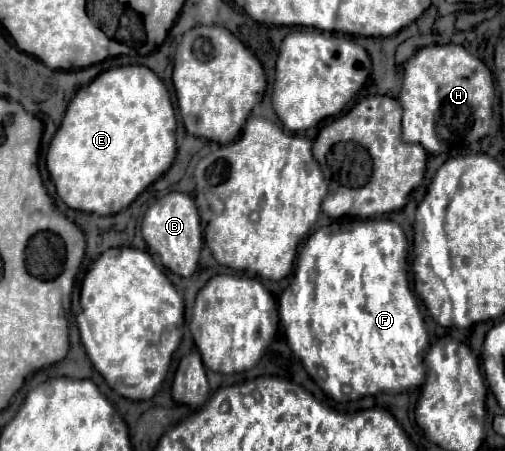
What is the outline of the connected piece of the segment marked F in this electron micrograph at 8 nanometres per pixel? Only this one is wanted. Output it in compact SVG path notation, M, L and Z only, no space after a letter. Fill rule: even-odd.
M341 218L341 220L335 220L331 226L323 226L323 228L315 230L307 238L307 242L301 246L291 284L279 298L279 318L285 328L286 341L291 346L292 352L295 352L295 356L303 362L307 374L317 382L317 386L333 400L351 402L351 400L357 400L357 398L369 396L369 394L381 394L381 392L399 394L409 388L419 388L424 383L424 356L425 349L429 346L429 336L427 336L425 322L419 312L417 300L409 288L409 278L407 278L405 268L407 268L407 238L405 238L401 226L389 219Z

